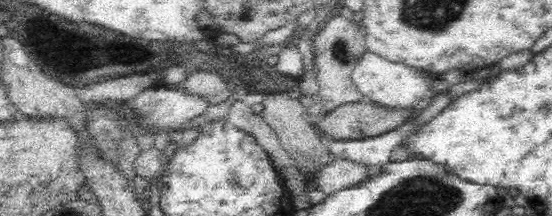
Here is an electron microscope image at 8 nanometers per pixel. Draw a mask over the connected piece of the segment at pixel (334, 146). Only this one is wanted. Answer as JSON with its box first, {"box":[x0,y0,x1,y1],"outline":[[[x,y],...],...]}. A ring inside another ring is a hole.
{"box":[328,120,414,166],"outline":[[[414,120],[404,123],[397,130],[367,139],[328,140],[328,148],[335,158],[346,157],[357,163],[384,166],[389,163],[391,151],[401,137],[414,125]]]}

